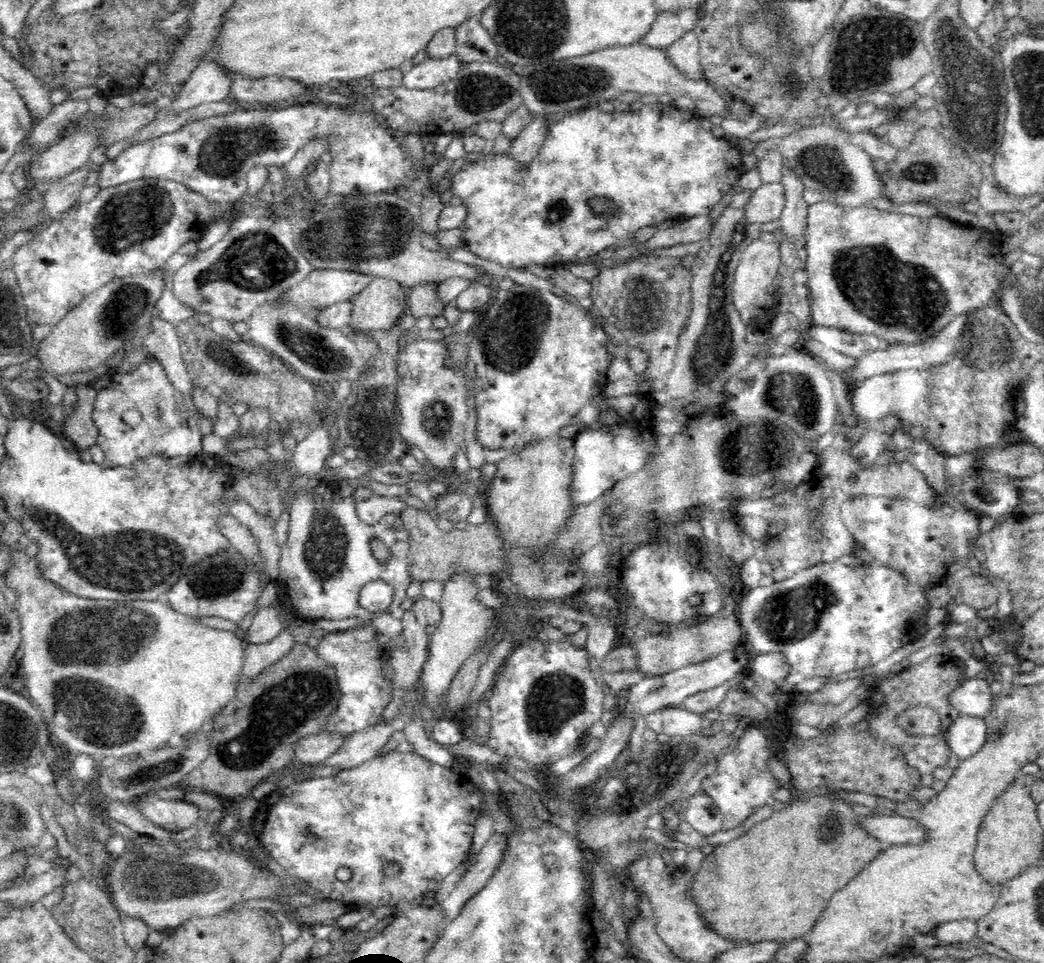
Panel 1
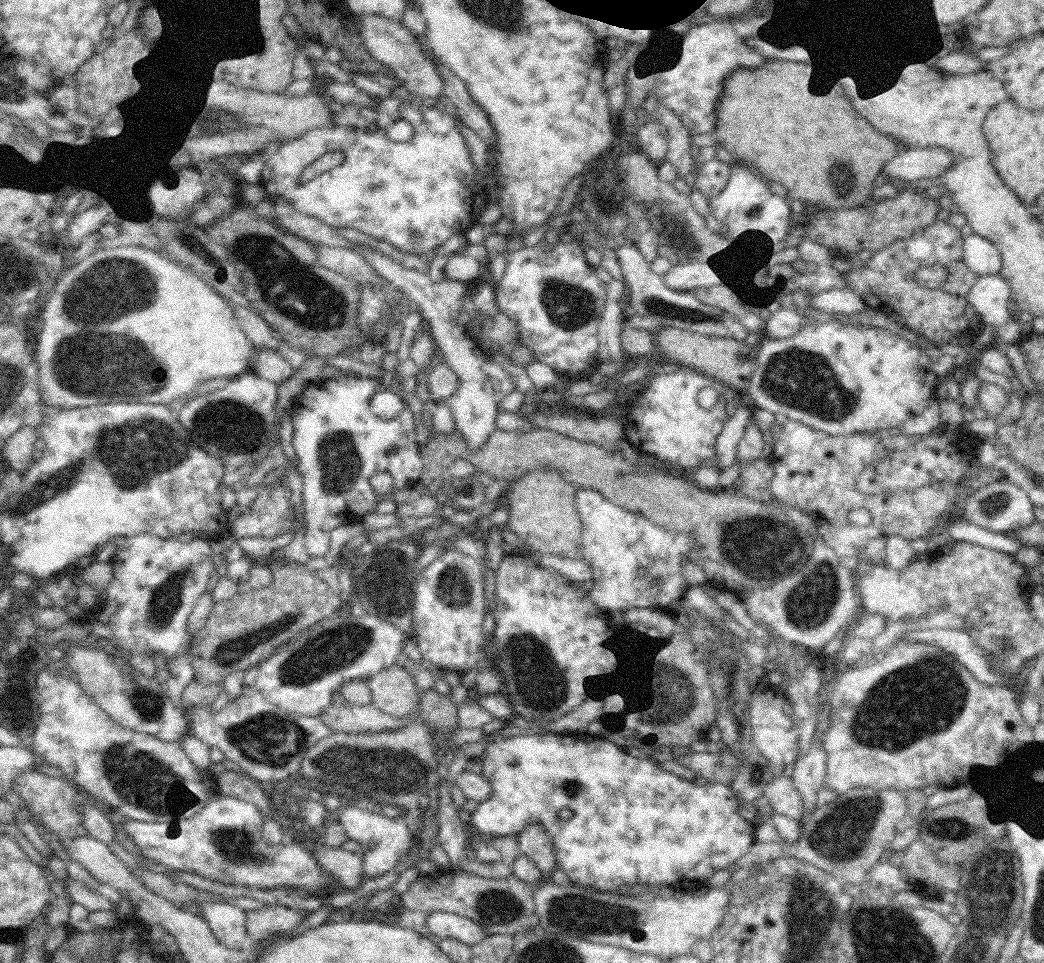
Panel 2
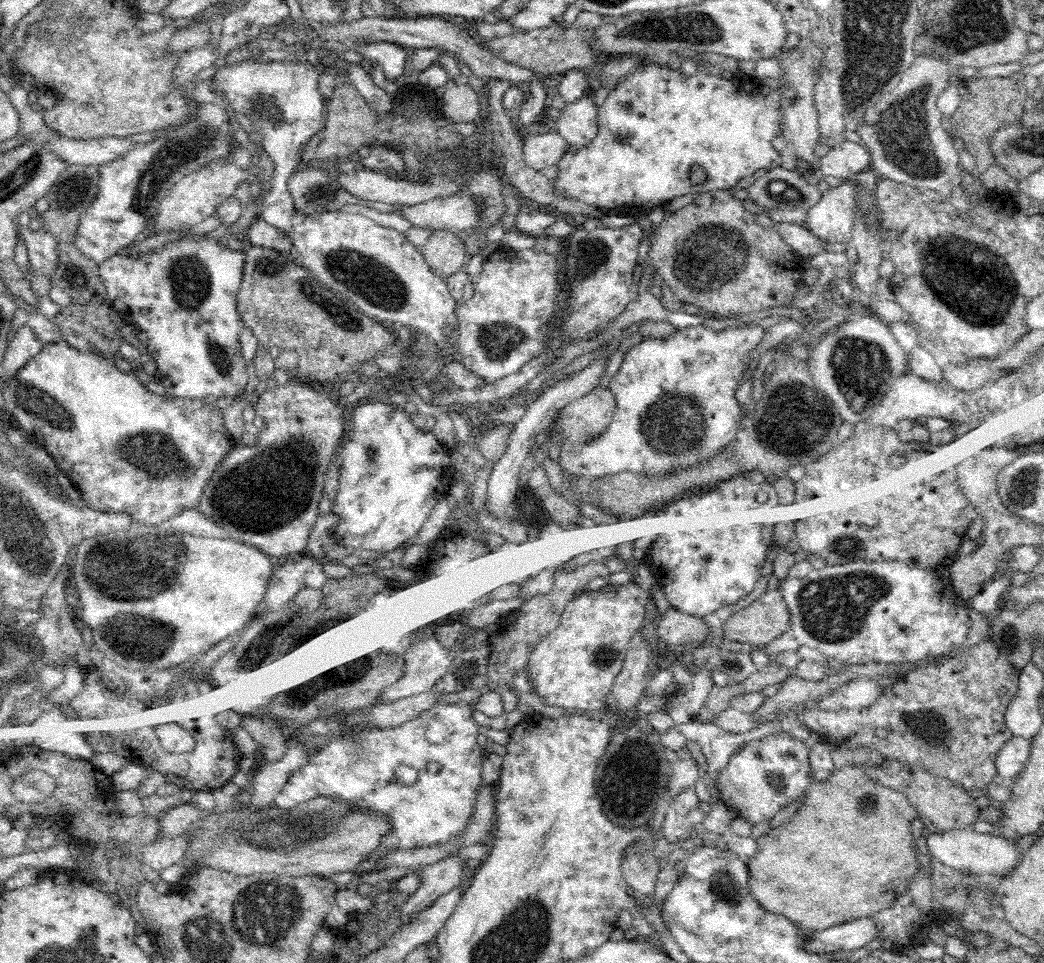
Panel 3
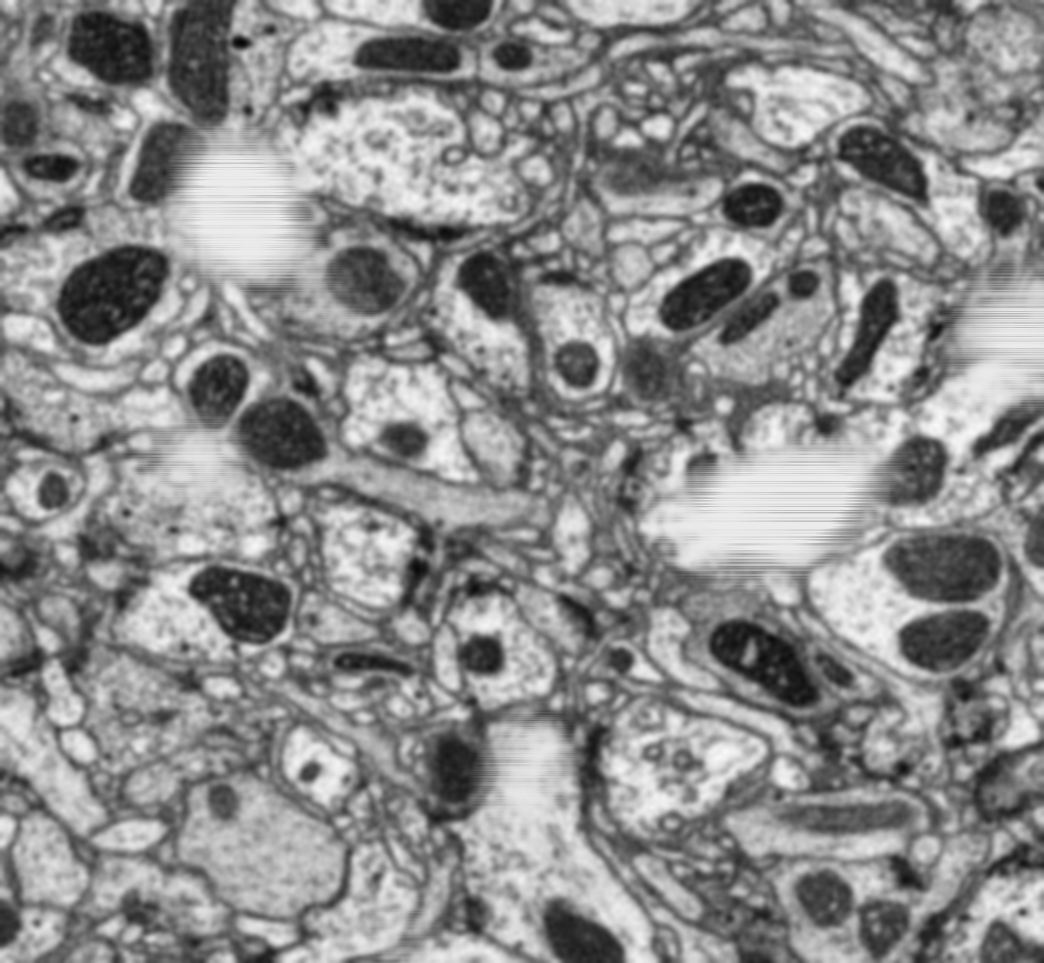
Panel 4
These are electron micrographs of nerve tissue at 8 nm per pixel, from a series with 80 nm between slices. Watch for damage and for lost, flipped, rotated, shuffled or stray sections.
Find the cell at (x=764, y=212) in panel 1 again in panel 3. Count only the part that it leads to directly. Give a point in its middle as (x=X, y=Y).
(x=846, y=160)

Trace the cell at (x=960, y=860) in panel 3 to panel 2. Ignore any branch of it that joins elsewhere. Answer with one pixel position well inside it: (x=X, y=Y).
(x=907, y=165)

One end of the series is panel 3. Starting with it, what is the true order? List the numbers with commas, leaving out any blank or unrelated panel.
3, 4, 2, 1

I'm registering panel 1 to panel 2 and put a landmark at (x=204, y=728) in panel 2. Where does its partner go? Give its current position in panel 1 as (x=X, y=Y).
(x=191, y=274)

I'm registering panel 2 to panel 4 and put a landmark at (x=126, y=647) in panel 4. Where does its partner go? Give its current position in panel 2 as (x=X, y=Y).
(x=930, y=347)

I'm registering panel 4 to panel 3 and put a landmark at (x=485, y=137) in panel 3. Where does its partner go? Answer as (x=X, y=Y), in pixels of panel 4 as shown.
(x=585, y=151)

